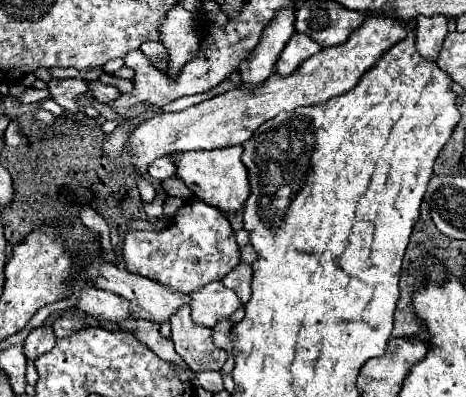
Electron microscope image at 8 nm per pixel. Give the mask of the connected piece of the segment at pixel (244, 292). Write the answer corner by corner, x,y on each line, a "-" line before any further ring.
239,263
229,275
225,275
223,285
233,289
239,295
239,299
243,303
247,303
249,295
251,295
251,275
253,275
251,265
249,263

